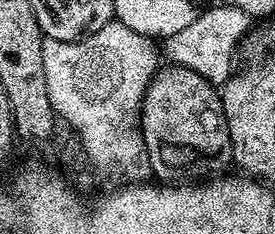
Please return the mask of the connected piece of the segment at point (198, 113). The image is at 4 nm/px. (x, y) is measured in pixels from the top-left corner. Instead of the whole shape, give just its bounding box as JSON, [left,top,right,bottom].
[139,64,232,183]

